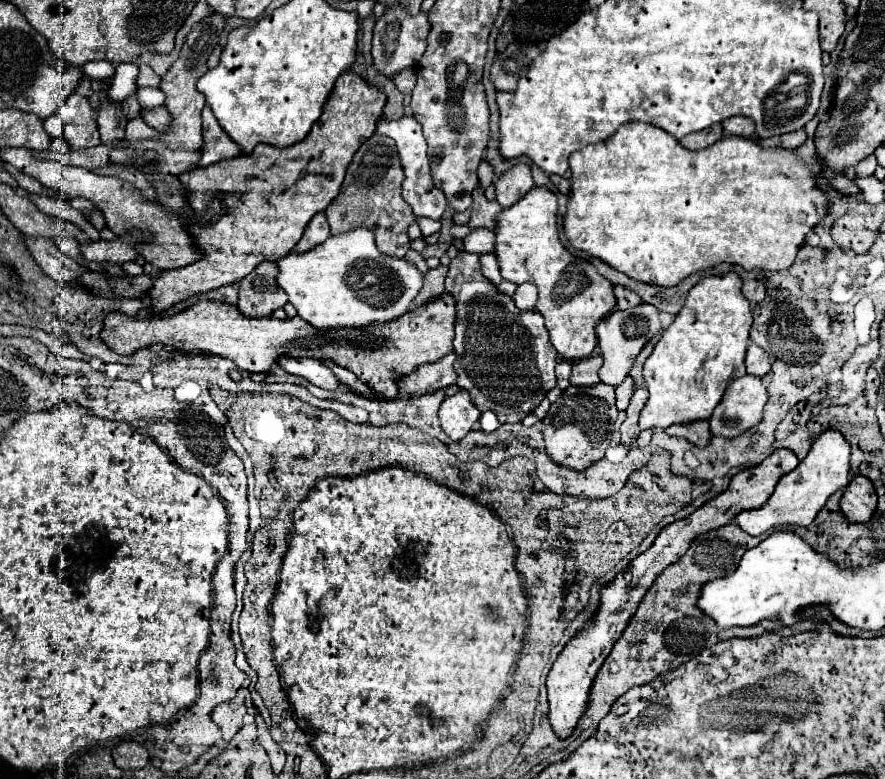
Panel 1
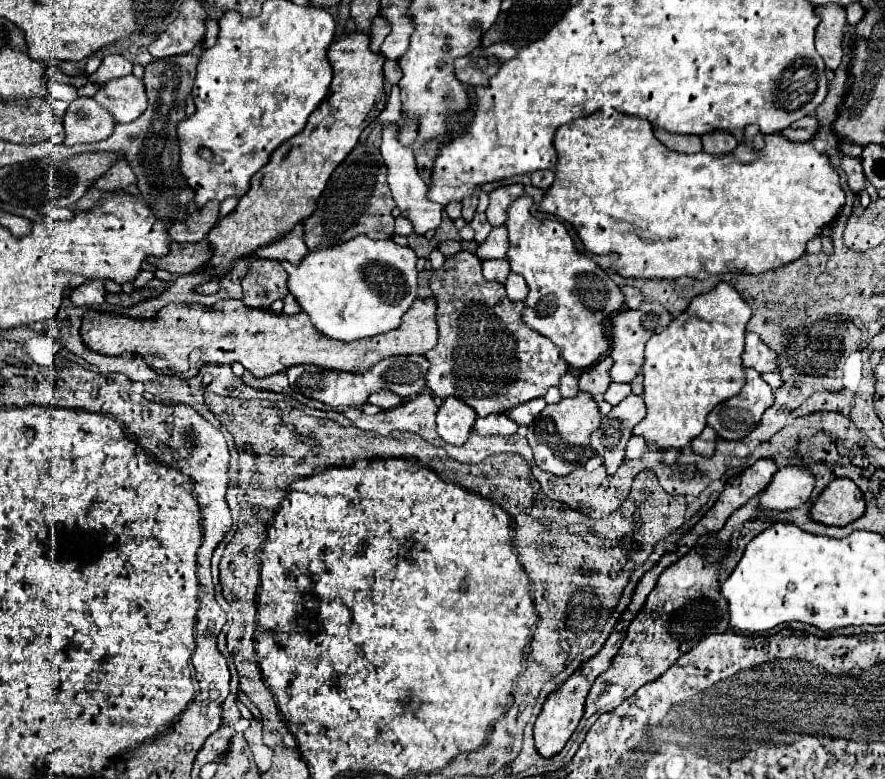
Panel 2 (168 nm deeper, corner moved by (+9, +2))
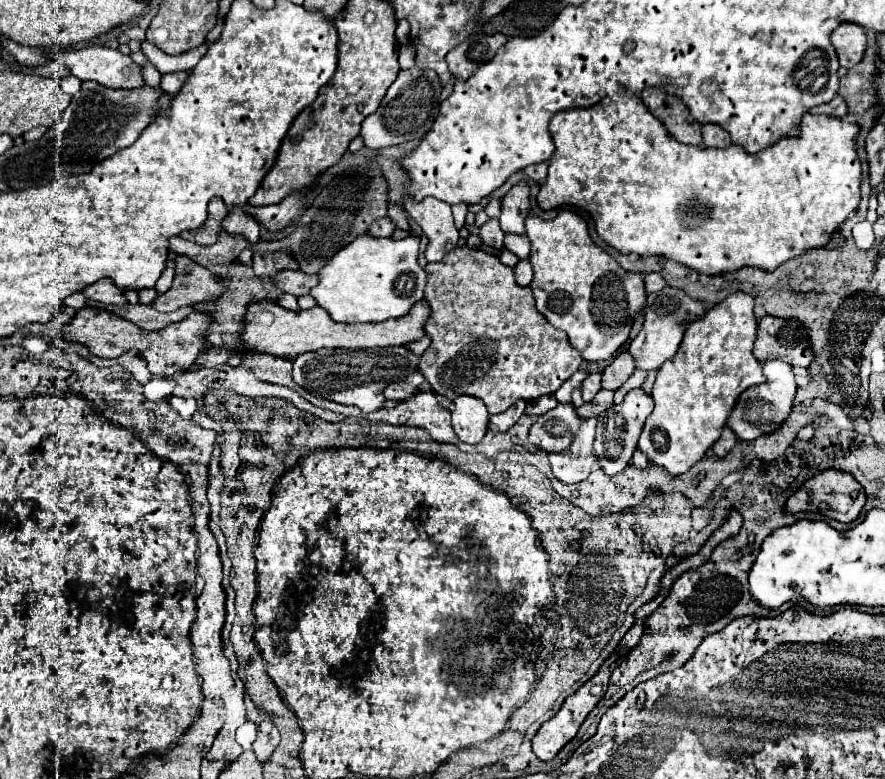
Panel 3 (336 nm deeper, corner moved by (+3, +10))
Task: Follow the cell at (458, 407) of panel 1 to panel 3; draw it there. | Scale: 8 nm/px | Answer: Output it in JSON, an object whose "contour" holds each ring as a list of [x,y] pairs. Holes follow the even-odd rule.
{"contour":[[[458,397],[454,401],[452,425],[454,425],[454,433],[464,443],[482,441],[484,433],[488,431],[488,419],[490,413],[484,401],[478,401],[476,397]]]}

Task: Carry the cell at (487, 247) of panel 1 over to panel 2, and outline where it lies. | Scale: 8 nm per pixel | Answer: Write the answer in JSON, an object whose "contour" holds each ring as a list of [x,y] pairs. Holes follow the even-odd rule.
{"contour":[[[498,225],[498,227],[494,227],[490,231],[488,239],[476,247],[476,255],[480,259],[504,259],[506,257],[506,249],[508,249],[506,229]]]}

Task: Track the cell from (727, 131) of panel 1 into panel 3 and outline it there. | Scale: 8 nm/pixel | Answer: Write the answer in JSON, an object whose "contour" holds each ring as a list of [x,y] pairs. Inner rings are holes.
{"contour":[[[702,125],[702,137],[706,147],[730,147],[730,135],[718,125]]]}

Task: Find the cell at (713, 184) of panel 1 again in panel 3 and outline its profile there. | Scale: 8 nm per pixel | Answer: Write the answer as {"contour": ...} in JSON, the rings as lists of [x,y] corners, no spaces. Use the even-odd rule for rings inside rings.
{"contour":[[[618,85],[610,95],[606,95],[598,105],[586,107],[586,109],[564,109],[554,113],[550,119],[550,135],[554,141],[554,153],[548,161],[548,177],[540,185],[538,193],[538,207],[542,211],[556,209],[560,205],[576,205],[586,209],[594,223],[598,235],[618,249],[620,253],[636,253],[636,255],[660,255],[664,259],[672,259],[680,265],[690,267],[696,273],[706,273],[706,275],[720,275],[720,273],[732,273],[742,267],[760,267],[766,271],[776,269],[788,259],[800,257],[808,249],[814,247],[824,247],[830,237],[838,231],[838,227],[846,221],[846,217],[858,209],[860,203],[860,179],[862,179],[862,167],[860,159],[856,153],[856,135],[860,131],[860,125],[854,121],[844,121],[838,117],[822,117],[822,115],[810,115],[806,113],[802,117],[802,135],[800,137],[784,137],[782,141],[776,141],[774,145],[762,149],[758,155],[748,155],[742,151],[738,145],[730,145],[726,149],[712,149],[712,147],[692,147],[676,141],[668,129],[648,113],[646,105],[642,99],[634,93],[626,93],[622,85]]]}

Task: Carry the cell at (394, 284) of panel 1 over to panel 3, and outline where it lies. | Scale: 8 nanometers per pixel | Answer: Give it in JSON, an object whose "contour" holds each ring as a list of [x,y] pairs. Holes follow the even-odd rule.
{"contour":[[[362,235],[338,251],[320,269],[318,277],[320,283],[310,295],[336,323],[378,323],[390,317],[404,317],[422,299],[426,285],[426,273],[418,265],[416,235],[400,241]]]}

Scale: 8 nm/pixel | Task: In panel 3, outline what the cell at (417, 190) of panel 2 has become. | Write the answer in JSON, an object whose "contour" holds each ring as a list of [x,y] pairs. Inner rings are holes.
{"contour":[[[404,195],[404,207],[410,217],[422,227],[424,235],[428,237],[426,259],[428,261],[442,261],[444,255],[456,247],[458,243],[458,229],[452,221],[452,209],[444,201],[438,199],[422,199],[420,203],[412,201],[412,197]]]}

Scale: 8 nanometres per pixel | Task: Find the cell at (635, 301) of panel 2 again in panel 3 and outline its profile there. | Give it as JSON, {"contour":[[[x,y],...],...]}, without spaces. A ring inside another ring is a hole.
{"contour":[[[648,273],[646,275],[646,291],[648,293],[660,291],[660,289],[664,289],[664,285],[666,285],[666,281],[664,281],[664,277],[660,273]]]}

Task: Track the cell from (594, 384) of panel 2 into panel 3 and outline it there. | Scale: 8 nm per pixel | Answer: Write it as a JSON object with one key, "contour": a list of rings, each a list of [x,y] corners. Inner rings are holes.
{"contour":[[[622,351],[604,371],[604,379],[602,379],[602,387],[604,389],[610,389],[610,391],[616,391],[618,387],[622,387],[628,377],[636,371],[636,365],[634,365],[634,359],[630,357],[628,351]]]}

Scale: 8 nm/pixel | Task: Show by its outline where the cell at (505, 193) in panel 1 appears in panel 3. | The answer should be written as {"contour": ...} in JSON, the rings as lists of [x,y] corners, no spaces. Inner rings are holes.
{"contour":[[[518,183],[502,199],[502,215],[500,215],[502,231],[504,233],[514,233],[514,235],[524,235],[526,233],[524,231],[526,215],[530,215],[528,185]]]}

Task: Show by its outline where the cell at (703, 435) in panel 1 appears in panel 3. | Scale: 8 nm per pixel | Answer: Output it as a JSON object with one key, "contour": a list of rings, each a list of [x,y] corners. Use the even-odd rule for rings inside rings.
{"contour":[[[724,429],[722,431],[722,437],[714,443],[714,447],[712,447],[712,453],[716,455],[716,457],[724,457],[734,445],[738,443],[738,437],[736,437],[736,433],[732,431],[732,429]]]}

